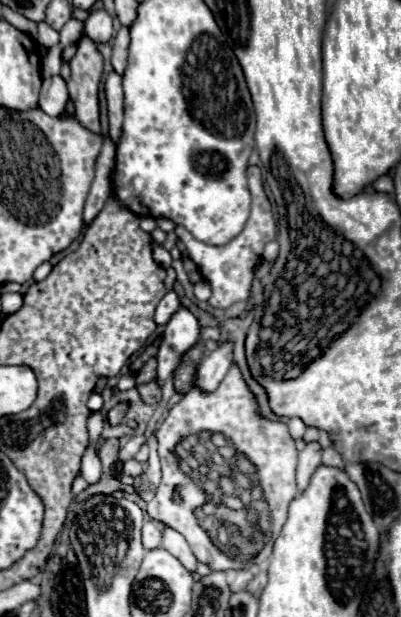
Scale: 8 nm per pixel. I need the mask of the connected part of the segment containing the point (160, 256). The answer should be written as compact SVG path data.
M152 241L152 257L154 257L156 263L160 263L162 267L170 267L170 263L172 263L170 253L168 253L160 243L156 243L156 241Z

